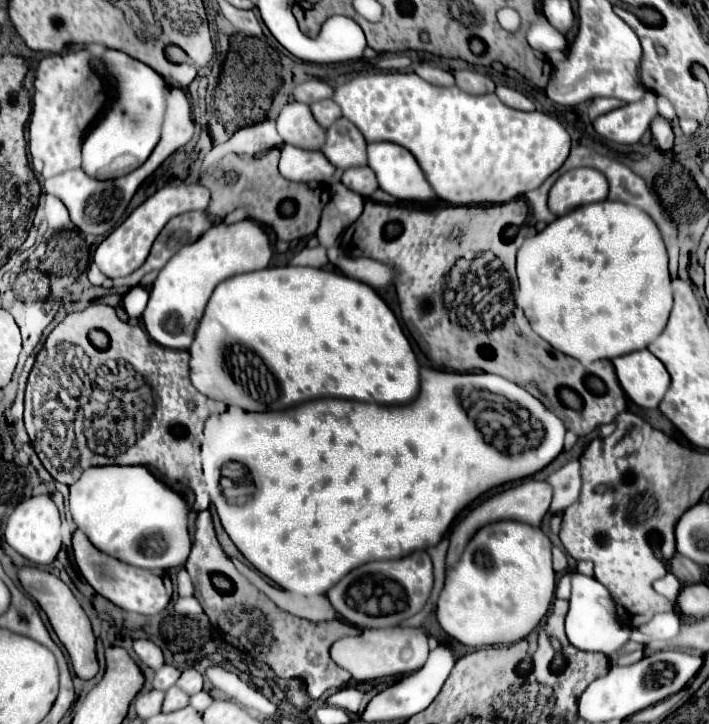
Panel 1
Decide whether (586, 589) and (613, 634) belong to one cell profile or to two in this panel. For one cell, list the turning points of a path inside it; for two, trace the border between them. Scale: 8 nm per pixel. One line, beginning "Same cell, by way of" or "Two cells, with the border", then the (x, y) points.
Same cell, by way of (589, 617)

